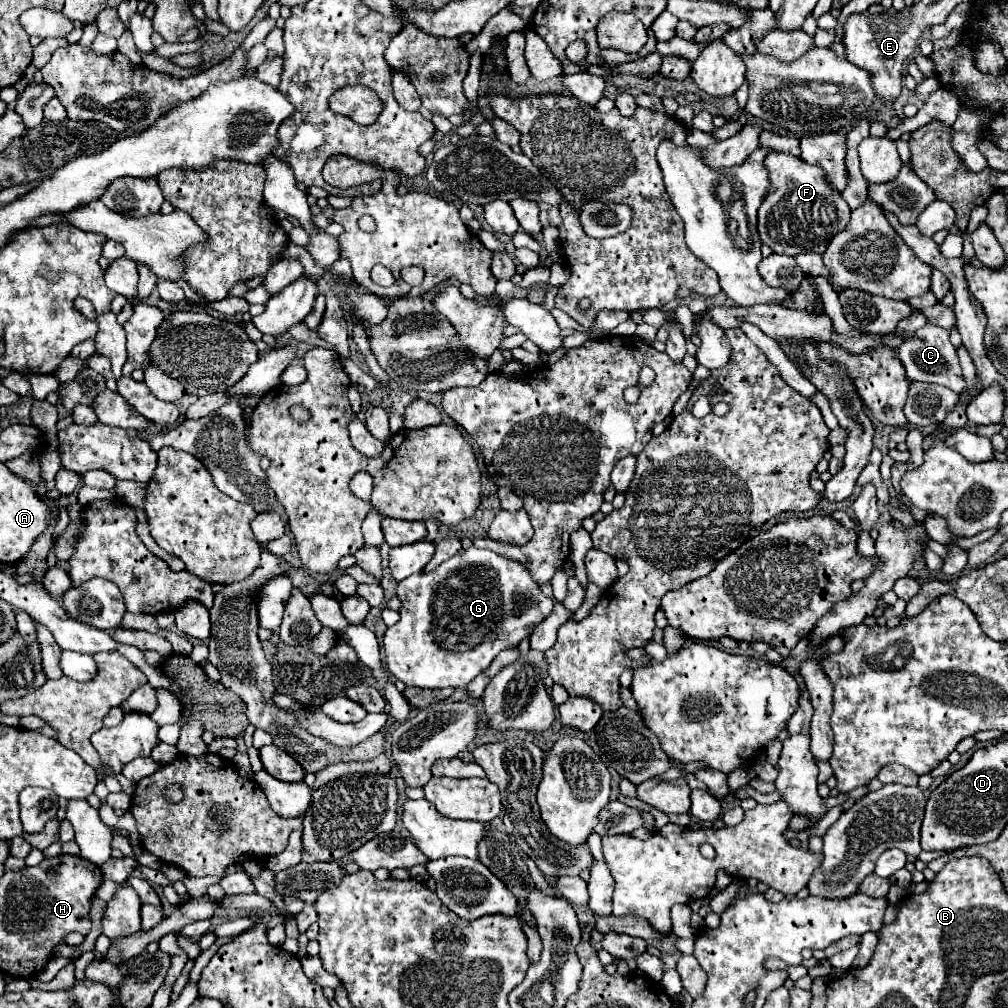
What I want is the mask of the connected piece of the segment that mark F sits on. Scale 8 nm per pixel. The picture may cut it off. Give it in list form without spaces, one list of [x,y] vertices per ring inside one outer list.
[[[770,152],[766,156],[766,166],[770,170],[772,184],[766,202],[758,210],[758,232],[762,242],[768,244],[776,254],[822,254],[828,248],[828,242],[840,234],[850,220],[850,208],[846,200],[830,186],[820,166],[802,162],[792,154]]]

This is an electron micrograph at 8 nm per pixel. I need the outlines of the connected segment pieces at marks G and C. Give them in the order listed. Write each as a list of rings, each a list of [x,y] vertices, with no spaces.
[[[474,546],[468,550],[460,550],[454,558],[446,560],[434,572],[408,576],[398,584],[396,594],[402,600],[400,620],[390,626],[382,638],[384,660],[388,672],[396,680],[404,682],[406,686],[418,688],[466,686],[472,678],[476,678],[490,666],[500,650],[518,646],[522,638],[532,634],[534,626],[544,620],[554,608],[554,600],[542,594],[540,586],[532,582],[524,566],[488,550],[478,550]]]
[[[926,324],[920,330],[916,330],[914,338],[908,338],[900,344],[898,348],[898,358],[902,360],[906,374],[910,380],[918,380],[918,382],[934,382],[934,384],[942,384],[954,392],[962,392],[966,382],[962,378],[962,370],[958,364],[958,354],[956,348],[950,342],[950,332],[946,328],[940,326],[932,326]]]

